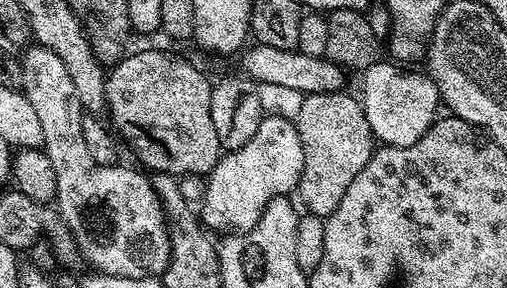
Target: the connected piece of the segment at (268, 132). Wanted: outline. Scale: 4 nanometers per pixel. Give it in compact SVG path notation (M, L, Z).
M265 115L261 117L258 131L254 131L250 143L241 149L225 152L207 174L202 194L204 206L198 209L198 216L209 230L253 229L262 211L275 197L291 194L291 189L293 192L299 186L301 175L302 139L298 139L295 124L281 115Z

